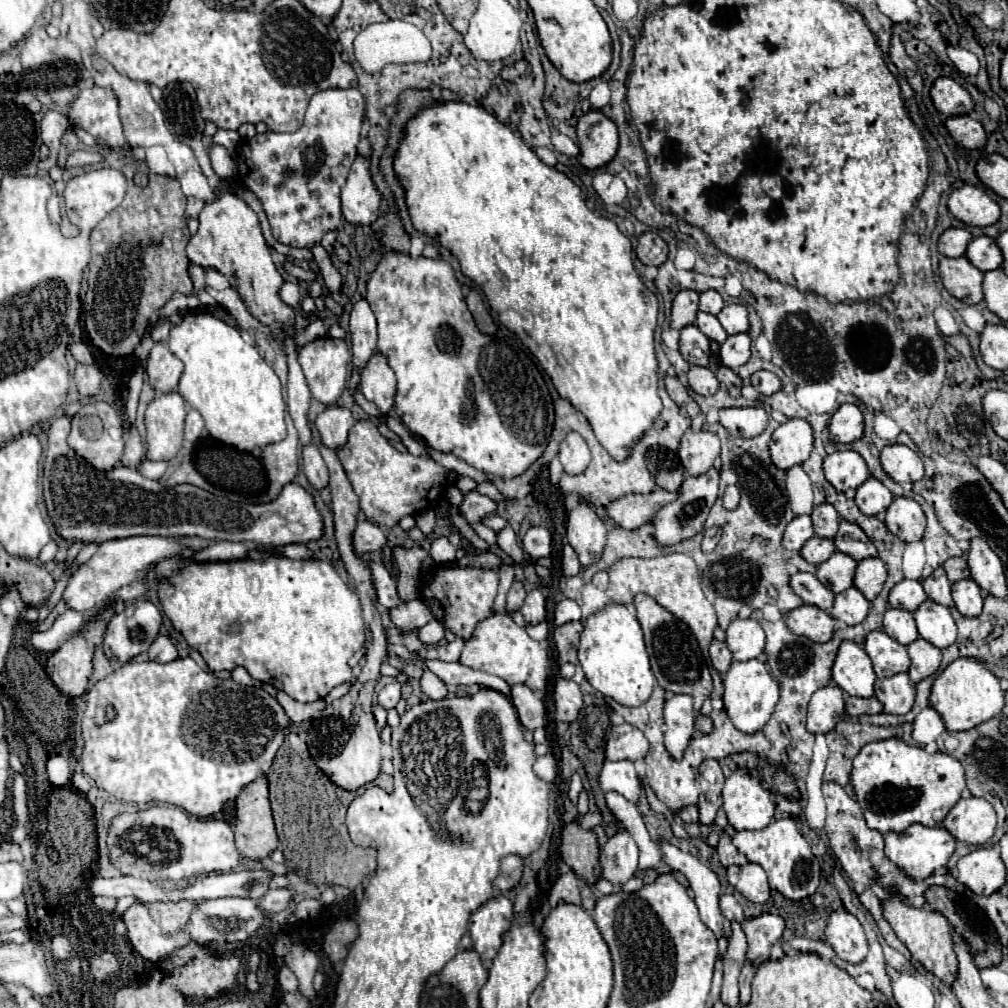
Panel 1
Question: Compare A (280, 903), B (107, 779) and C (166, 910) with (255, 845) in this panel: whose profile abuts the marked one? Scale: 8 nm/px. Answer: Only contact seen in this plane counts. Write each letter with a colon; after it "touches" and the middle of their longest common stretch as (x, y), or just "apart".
A: apart
B: touches (247, 784)
C: apart

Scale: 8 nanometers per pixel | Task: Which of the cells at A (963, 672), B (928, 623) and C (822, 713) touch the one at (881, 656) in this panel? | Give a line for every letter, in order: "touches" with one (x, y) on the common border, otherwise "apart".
A: apart
B: apart
C: apart

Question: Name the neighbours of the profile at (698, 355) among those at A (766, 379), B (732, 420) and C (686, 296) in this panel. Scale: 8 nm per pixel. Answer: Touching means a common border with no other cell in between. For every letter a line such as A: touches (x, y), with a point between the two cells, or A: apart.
A: apart
B: apart
C: touches (686, 325)

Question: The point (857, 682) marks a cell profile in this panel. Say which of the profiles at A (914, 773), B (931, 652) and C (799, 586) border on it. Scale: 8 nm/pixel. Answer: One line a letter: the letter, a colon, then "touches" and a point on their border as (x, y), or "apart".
A: apart
B: apart
C: apart

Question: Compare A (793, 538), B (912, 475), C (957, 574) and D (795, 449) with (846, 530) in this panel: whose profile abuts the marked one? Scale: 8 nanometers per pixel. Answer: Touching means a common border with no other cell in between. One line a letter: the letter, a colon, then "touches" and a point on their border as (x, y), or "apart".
A: apart
B: apart
C: apart
D: apart

